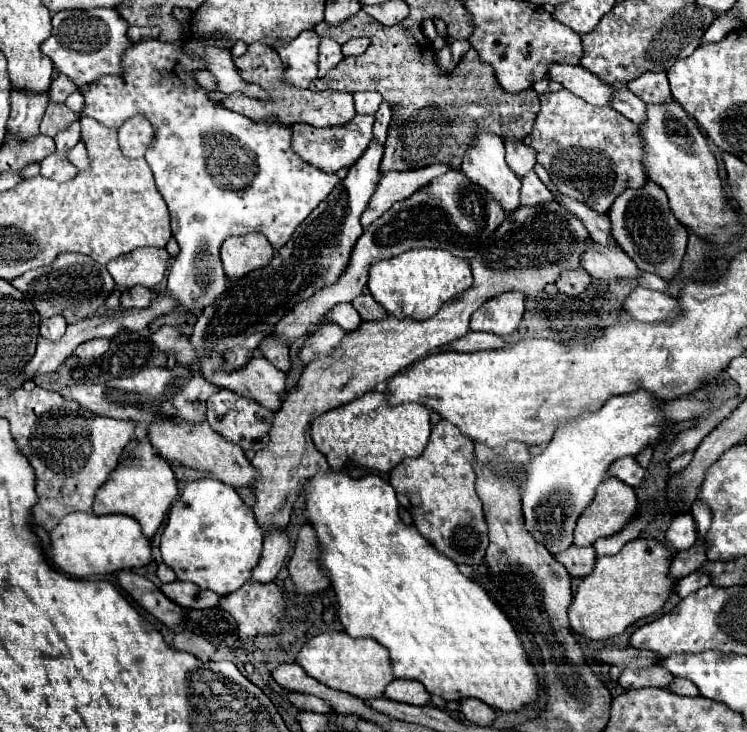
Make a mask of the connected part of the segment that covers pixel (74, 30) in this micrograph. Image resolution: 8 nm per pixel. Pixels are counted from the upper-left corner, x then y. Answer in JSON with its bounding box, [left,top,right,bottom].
[41,7,131,85]

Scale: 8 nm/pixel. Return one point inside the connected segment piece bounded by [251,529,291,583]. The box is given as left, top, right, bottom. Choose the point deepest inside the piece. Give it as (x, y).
(276, 545)

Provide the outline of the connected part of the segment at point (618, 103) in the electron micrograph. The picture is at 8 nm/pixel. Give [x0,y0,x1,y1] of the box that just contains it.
[611,87,645,125]

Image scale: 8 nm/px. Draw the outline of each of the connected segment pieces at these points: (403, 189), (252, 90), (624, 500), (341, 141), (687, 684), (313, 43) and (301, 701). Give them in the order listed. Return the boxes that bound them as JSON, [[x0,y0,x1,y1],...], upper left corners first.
[[361,163,451,227],[203,47,269,100],[573,477,637,547],[291,115,375,173],[669,677,699,697],[273,31,321,89],[285,691,331,713]]

